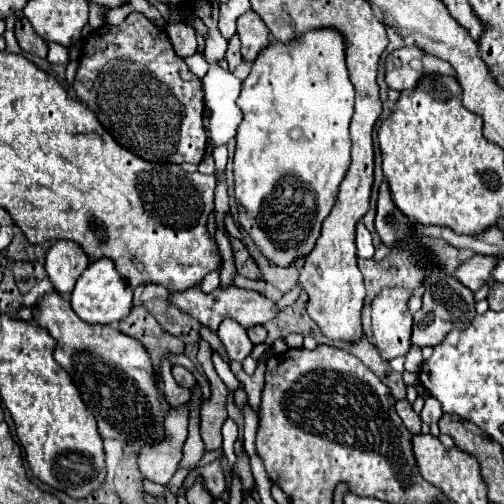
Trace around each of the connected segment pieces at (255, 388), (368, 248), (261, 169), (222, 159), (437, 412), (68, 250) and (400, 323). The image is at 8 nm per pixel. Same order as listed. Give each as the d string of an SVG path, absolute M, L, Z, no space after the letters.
M268 352L263 354L260 362L258 363L254 376L252 377L244 372L242 363L235 362L234 360L229 361L230 369L236 378L244 385L248 403L255 413L258 413L261 402L261 394L264 387L266 360L269 356L270 353Z
M363 222L357 224L357 256L359 258L373 258L375 248L371 242L371 234L369 230L363 226Z
M319 28L313 32L305 32L305 34L297 36L295 40L291 40L289 44L281 44L281 42L273 40L267 48L263 48L259 52L249 76L243 82L237 104L241 106L245 116L237 128L237 150L235 150L235 170L233 170L233 174L235 174L235 198L245 208L239 212L239 220L241 220L243 228L249 232L249 236L253 238L253 242L259 246L263 256L281 268L295 264L297 258L305 258L313 250L313 246L319 238L319 232L321 232L321 224L335 204L339 184L341 184L341 180L347 174L347 168L351 164L349 122L353 116L353 98L355 98L355 88L349 82L349 74L347 74L347 66L345 66L345 38L341 36L341 32L333 32L333 28Z
M221 145L213 150L213 158L215 160L215 176L224 173L228 161L228 149L226 145Z
M429 396L425 400L425 406L421 410L420 417L423 423L428 425L432 423L437 423L439 418L443 415L443 410L438 400L433 400L433 396Z
M71 240L55 242L47 252L45 270L61 294L71 294L77 278L89 266L87 254Z
M387 288L381 294L377 294L371 302L373 338L383 360L393 360L409 352L409 346L411 346L411 314L407 306L409 298L411 298L411 292L405 288Z

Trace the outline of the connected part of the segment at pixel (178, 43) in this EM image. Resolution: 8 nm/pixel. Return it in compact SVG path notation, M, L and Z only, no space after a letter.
M187 22L185 24L167 24L165 30L171 36L171 44L181 58L187 58L197 52L195 30L191 28L191 24L187 24Z

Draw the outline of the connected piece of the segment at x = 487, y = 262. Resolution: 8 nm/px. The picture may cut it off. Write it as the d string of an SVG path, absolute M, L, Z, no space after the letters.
M475 254L473 258L467 260L467 264L461 264L461 268L457 268L455 276L457 280L461 280L461 284L465 284L471 292L475 292L479 286L483 286L483 282L491 276L493 268L497 264L497 258L493 256L483 256L483 254Z

